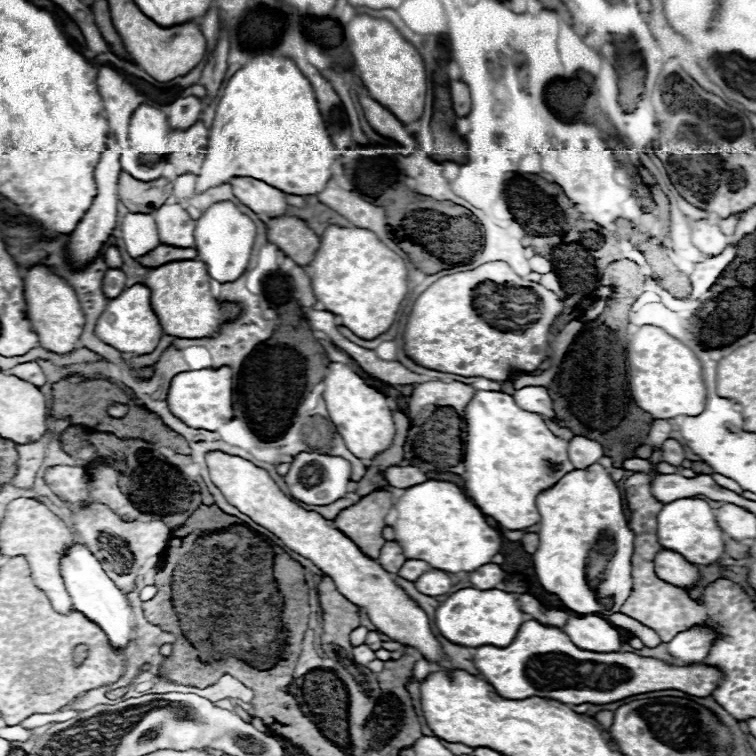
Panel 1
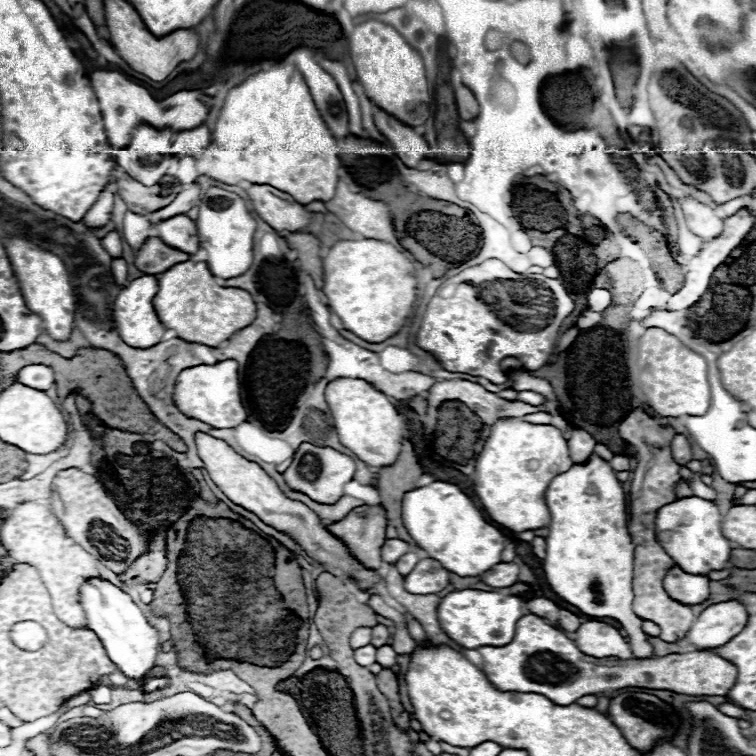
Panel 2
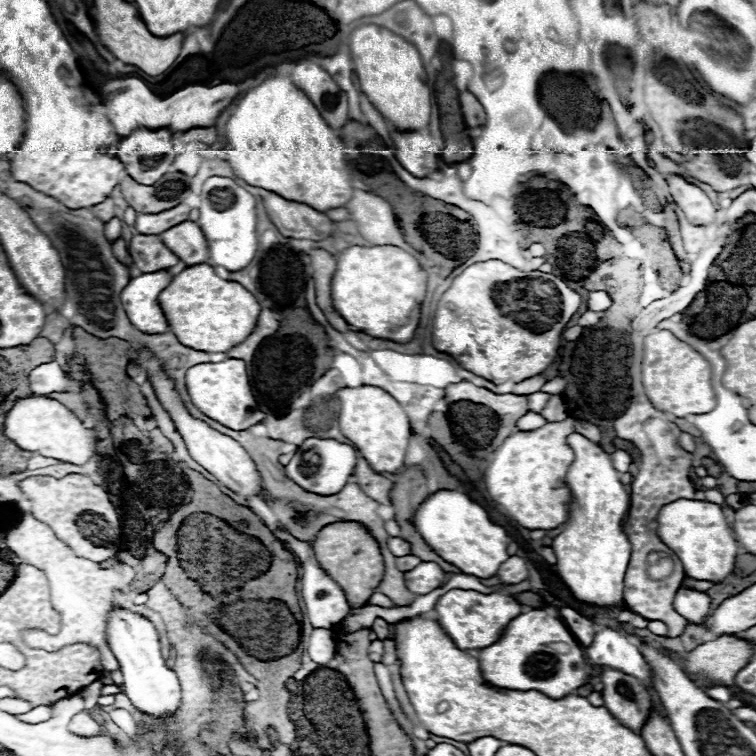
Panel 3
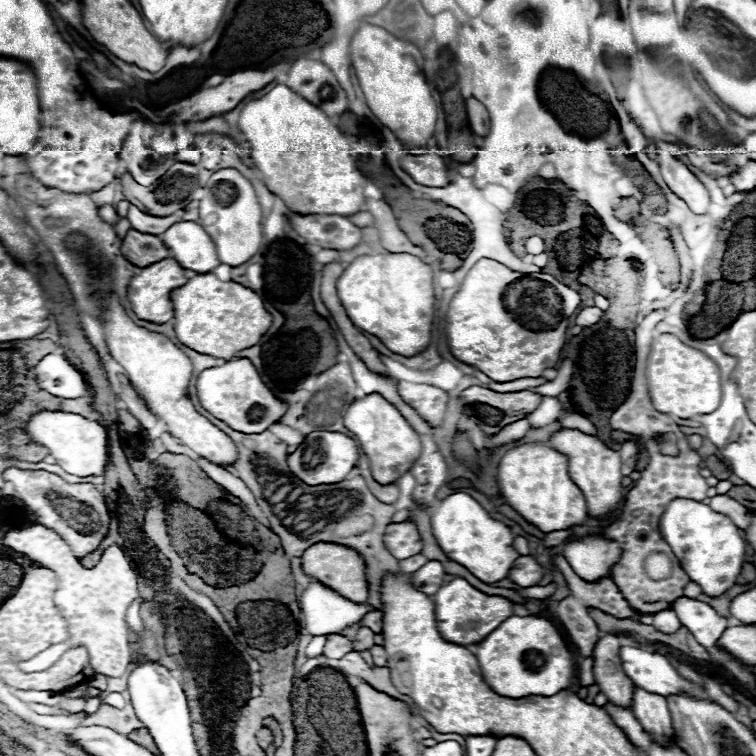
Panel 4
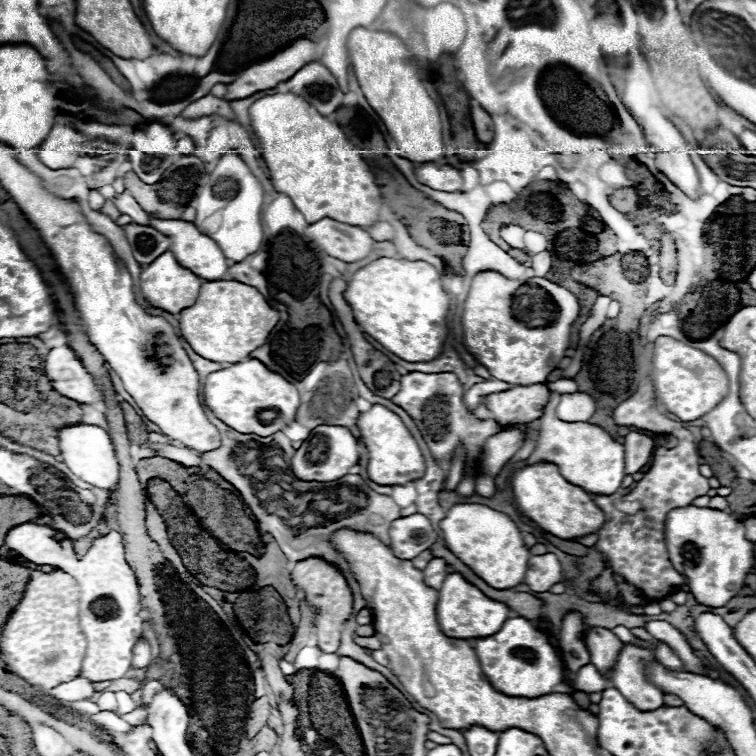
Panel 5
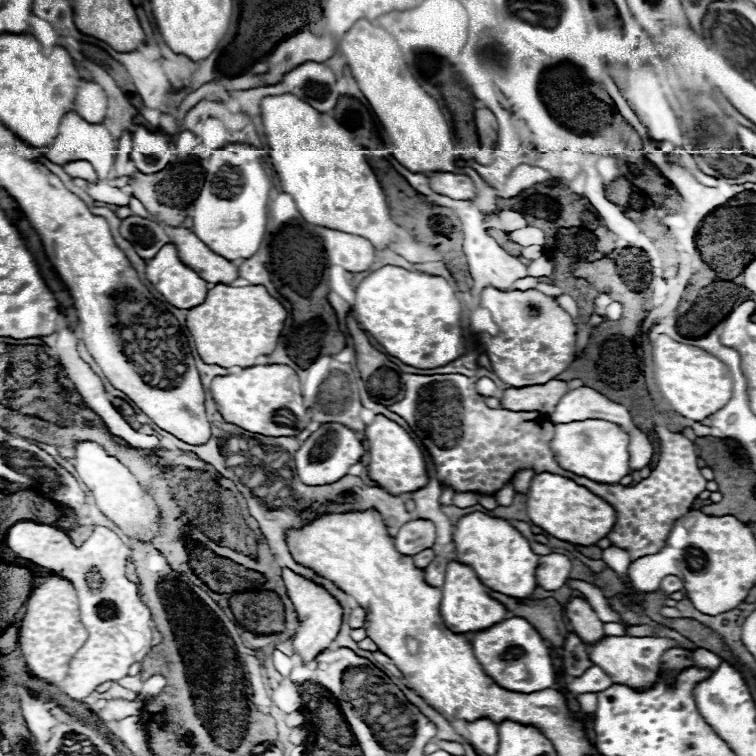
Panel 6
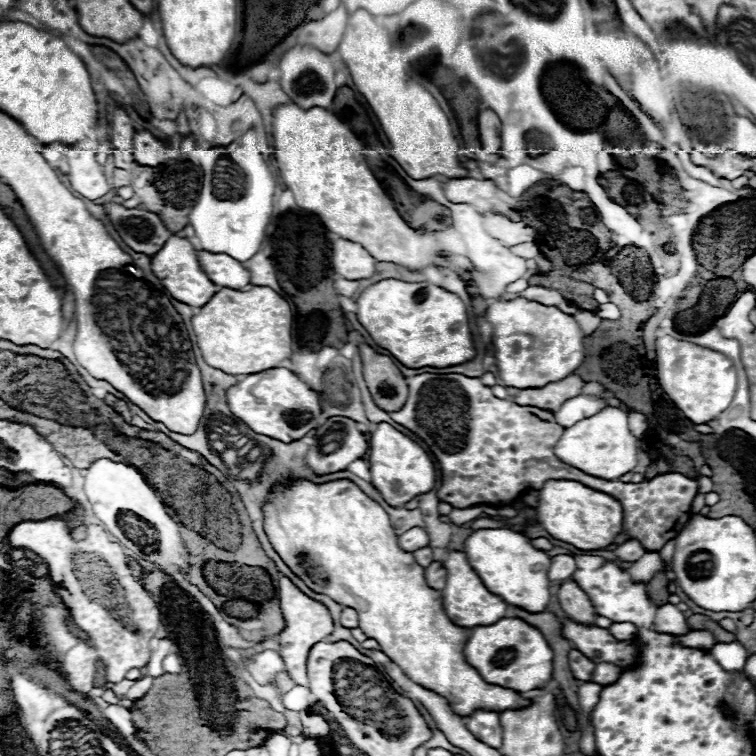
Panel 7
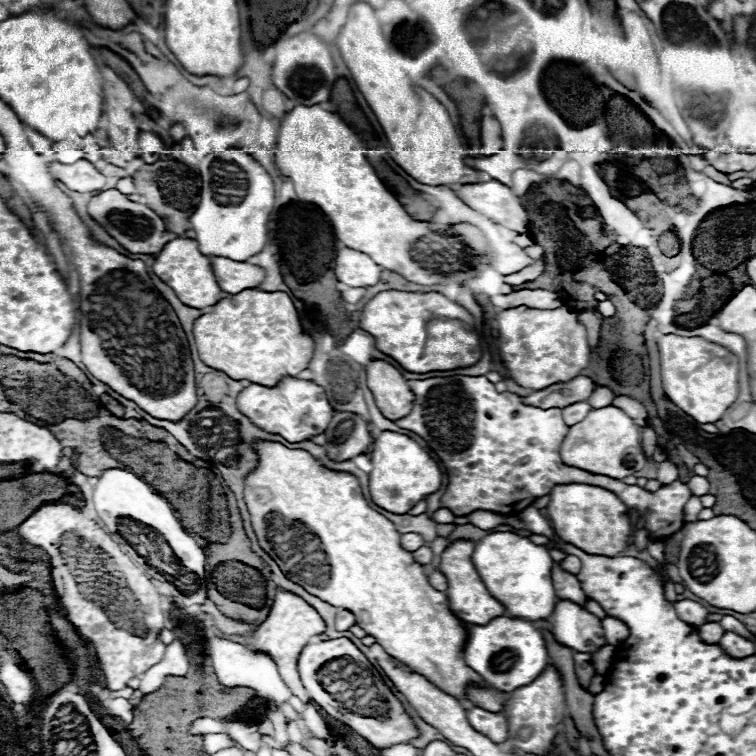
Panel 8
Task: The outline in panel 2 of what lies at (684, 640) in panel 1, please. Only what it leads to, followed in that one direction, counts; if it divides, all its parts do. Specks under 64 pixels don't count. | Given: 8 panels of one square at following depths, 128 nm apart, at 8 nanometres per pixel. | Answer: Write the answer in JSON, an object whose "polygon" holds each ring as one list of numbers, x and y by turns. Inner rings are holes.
{"polygon":[[728,600,708,606,688,630,686,640,696,648,718,648,740,634,748,622,748,610,740,600]]}

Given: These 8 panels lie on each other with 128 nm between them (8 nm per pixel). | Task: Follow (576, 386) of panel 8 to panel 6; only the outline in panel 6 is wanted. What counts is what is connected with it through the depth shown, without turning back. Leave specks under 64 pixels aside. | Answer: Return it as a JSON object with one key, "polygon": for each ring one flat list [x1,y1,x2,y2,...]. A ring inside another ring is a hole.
{"polygon":[[550,380,548,384,524,386,524,388,508,388,502,392,502,408,514,412,534,412,552,414,560,396,570,392,566,380]]}

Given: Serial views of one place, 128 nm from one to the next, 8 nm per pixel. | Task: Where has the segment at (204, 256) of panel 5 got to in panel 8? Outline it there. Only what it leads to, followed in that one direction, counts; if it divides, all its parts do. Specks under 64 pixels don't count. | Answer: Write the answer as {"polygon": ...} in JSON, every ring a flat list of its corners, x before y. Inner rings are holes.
{"polygon":[[210,258,218,286,228,294,238,294,246,288,258,288,266,278,264,268,248,262,236,262,230,258]]}

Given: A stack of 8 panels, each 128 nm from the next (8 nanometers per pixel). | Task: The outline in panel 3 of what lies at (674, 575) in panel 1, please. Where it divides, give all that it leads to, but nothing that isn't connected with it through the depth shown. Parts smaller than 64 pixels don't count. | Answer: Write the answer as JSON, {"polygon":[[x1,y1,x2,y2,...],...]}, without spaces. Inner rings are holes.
{"polygon":[[680,586,674,598,674,608,690,624,706,626,708,616,710,616,710,598,704,592,696,592,696,590,688,590]]}

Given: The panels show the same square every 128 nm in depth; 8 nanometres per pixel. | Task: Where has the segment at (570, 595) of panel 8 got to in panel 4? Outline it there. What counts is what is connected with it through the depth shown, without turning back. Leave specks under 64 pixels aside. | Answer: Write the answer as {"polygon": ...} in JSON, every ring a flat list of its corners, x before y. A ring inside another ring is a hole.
{"polygon":[[612,634,596,642,596,648,592,652,594,676,596,684,600,686,600,692,604,692,610,702,618,706,630,706,634,682,620,668,620,656,618,656,620,646,622,640]]}

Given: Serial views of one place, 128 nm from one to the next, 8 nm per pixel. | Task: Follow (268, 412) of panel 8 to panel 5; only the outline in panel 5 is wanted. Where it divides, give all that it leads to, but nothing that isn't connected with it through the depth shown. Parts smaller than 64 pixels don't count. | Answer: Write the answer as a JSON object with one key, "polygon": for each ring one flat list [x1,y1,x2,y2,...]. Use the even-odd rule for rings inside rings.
{"polygon":[[250,358,210,374,204,384,204,402,224,424,228,424,234,430,242,434,272,436,278,430,282,430,284,424,288,426,290,422,294,422,300,406,300,396,296,386,290,384,282,374,272,372,260,360],[262,410,272,410,274,418,260,420]]}

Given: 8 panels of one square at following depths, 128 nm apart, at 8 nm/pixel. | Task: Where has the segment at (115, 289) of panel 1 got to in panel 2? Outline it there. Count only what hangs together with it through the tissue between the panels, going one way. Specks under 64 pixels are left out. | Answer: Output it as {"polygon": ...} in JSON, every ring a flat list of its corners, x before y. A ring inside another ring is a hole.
{"polygon":[[114,258,112,260,112,274,116,276,118,282,124,282,128,276,128,268,126,268,126,260,124,258]]}

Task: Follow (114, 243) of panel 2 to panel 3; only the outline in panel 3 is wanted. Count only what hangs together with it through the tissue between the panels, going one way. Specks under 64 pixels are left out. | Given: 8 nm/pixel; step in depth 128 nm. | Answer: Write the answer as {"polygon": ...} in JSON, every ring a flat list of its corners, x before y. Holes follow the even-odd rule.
{"polygon":[[112,218,104,224,104,234,108,236,108,240,114,242,120,236,120,232,122,232,122,220,120,218]]}

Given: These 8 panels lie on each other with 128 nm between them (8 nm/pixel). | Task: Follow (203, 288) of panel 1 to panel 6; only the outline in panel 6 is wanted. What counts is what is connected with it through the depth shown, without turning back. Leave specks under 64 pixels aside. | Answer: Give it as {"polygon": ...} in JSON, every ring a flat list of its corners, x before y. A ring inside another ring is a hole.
{"polygon":[[216,284,208,294,206,300,194,308,188,310,186,316,186,326,194,338,196,350,200,358,206,364,218,364,222,368,230,366,240,366,240,368,250,368,256,366,258,356,270,356,278,344,278,338,282,334,284,322,286,322,286,308,268,294,264,286,228,286,228,284]]}

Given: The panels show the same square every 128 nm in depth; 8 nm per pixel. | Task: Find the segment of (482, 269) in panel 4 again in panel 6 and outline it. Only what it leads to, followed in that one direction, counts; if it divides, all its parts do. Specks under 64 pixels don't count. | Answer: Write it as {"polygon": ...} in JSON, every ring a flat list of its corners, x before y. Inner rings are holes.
{"polygon":[[486,288,480,306,492,310,492,318,500,326,498,336,484,334,482,342,492,362,492,370,502,382,514,388,546,384,574,362,576,326,572,316,558,306,556,298,536,290,500,292,496,288]]}

